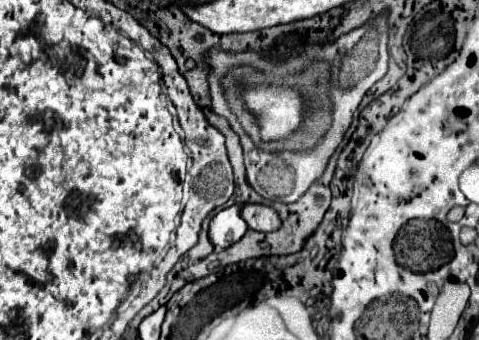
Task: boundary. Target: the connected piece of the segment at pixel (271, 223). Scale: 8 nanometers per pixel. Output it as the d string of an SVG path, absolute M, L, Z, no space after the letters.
M249 203L249 205L245 205L241 215L247 221L249 229L255 229L255 231L269 233L269 231L275 231L275 229L281 227L279 213L273 207L263 205L263 203Z

